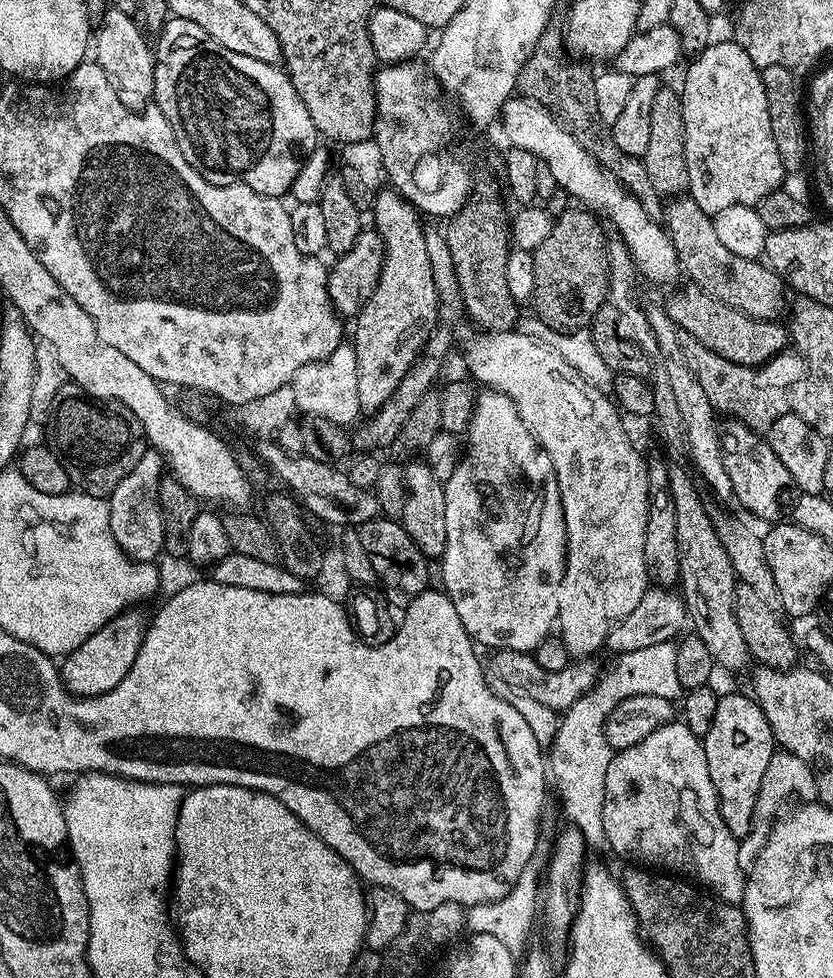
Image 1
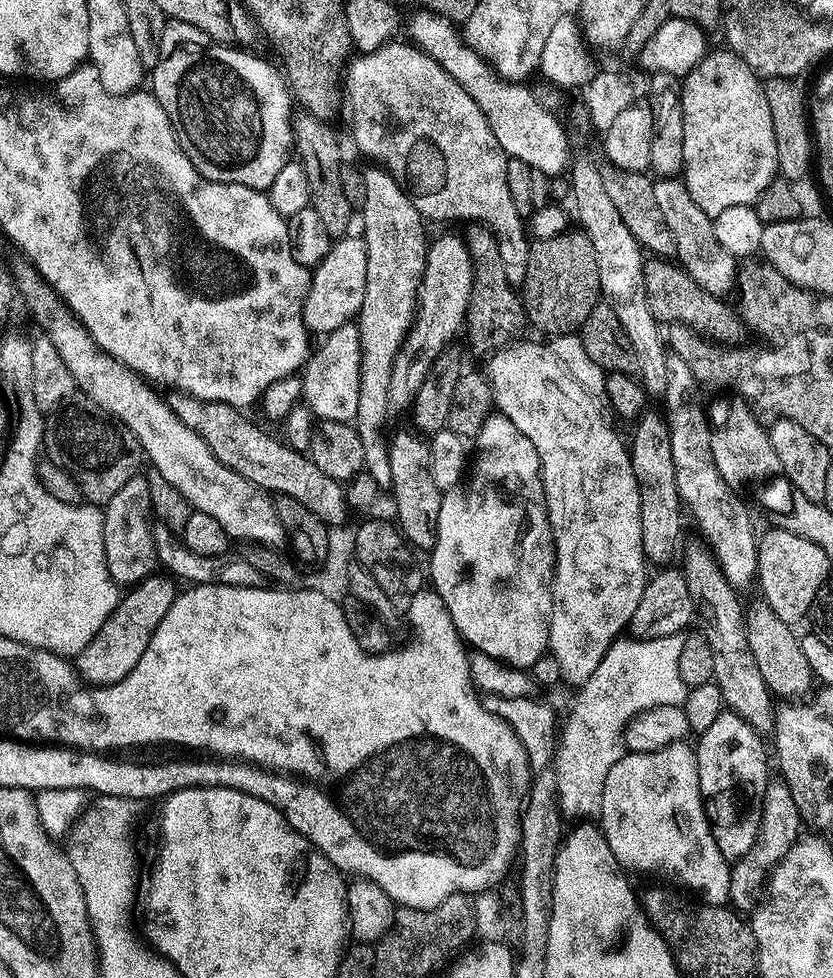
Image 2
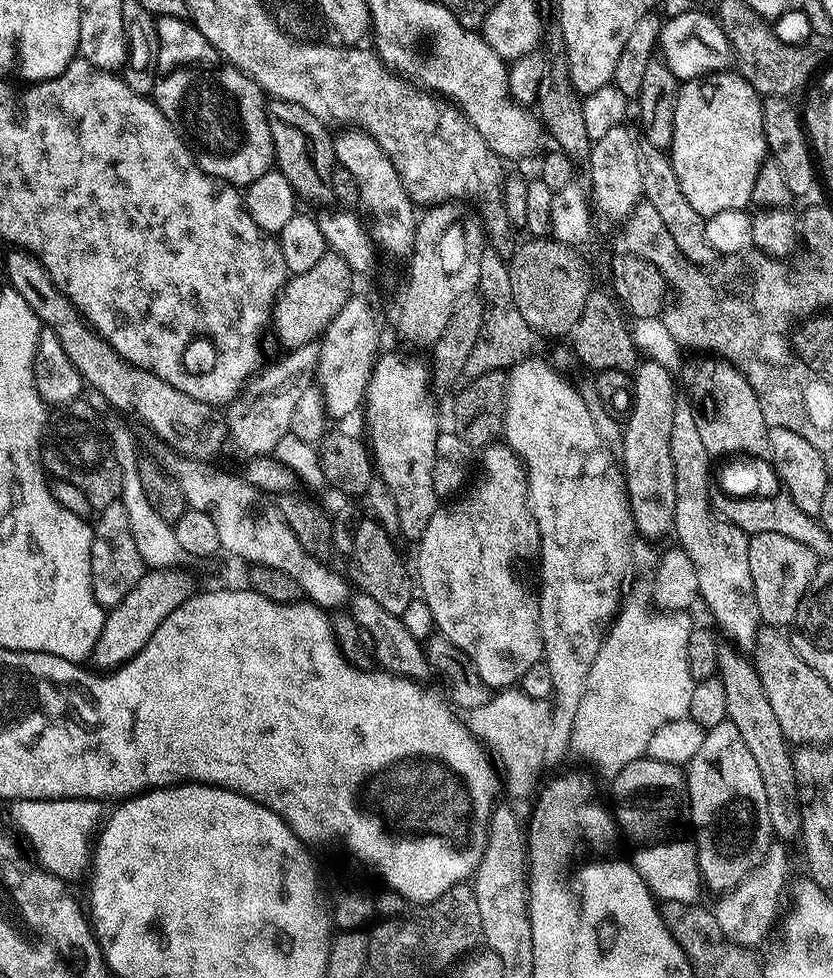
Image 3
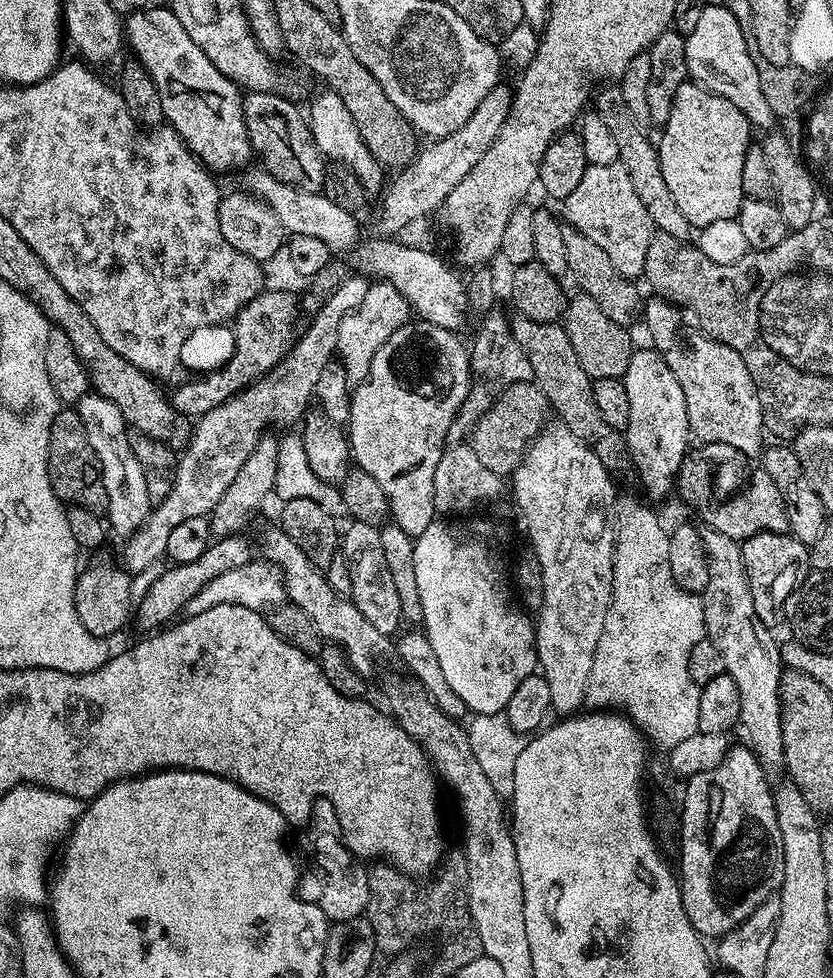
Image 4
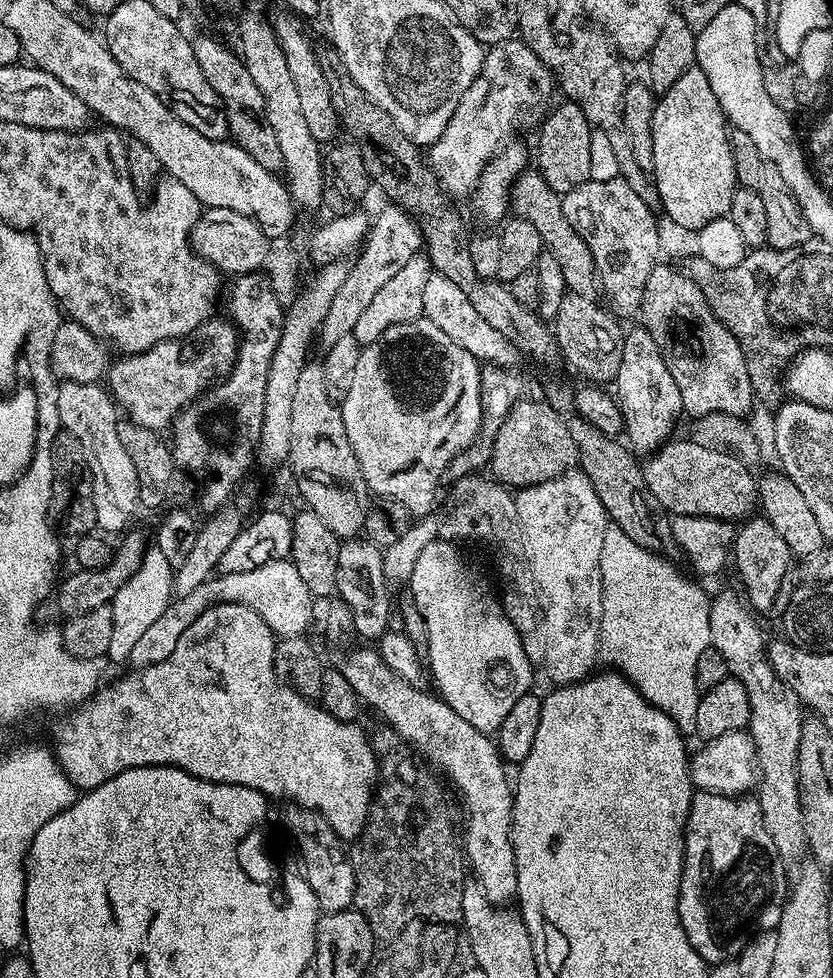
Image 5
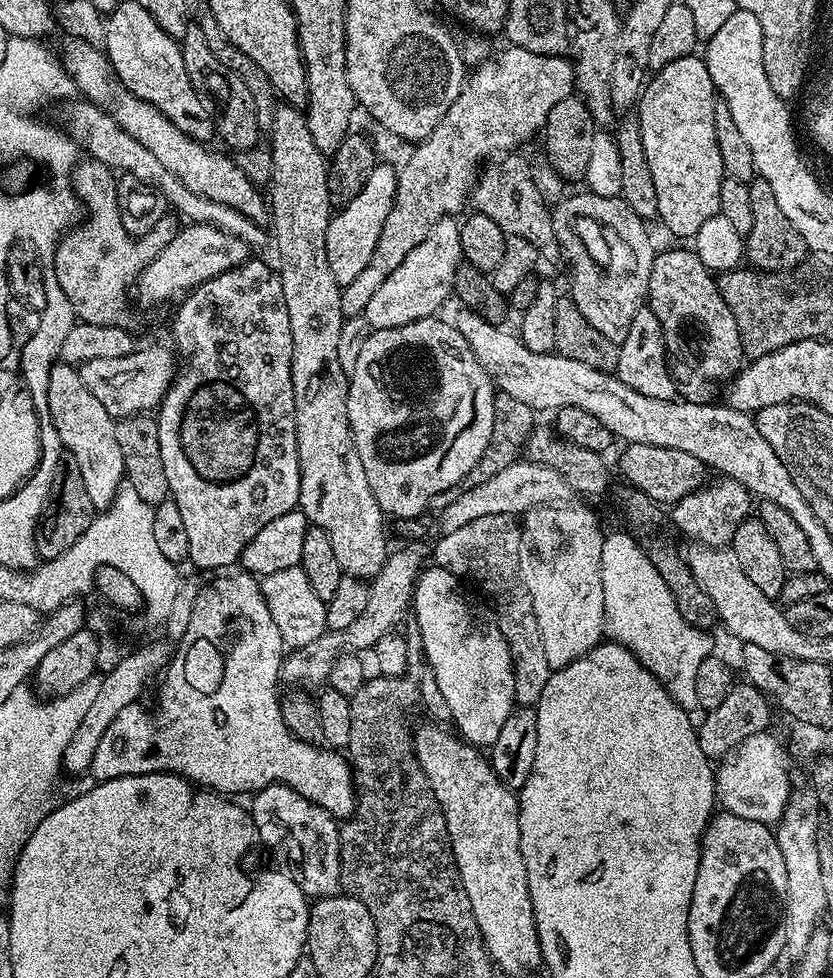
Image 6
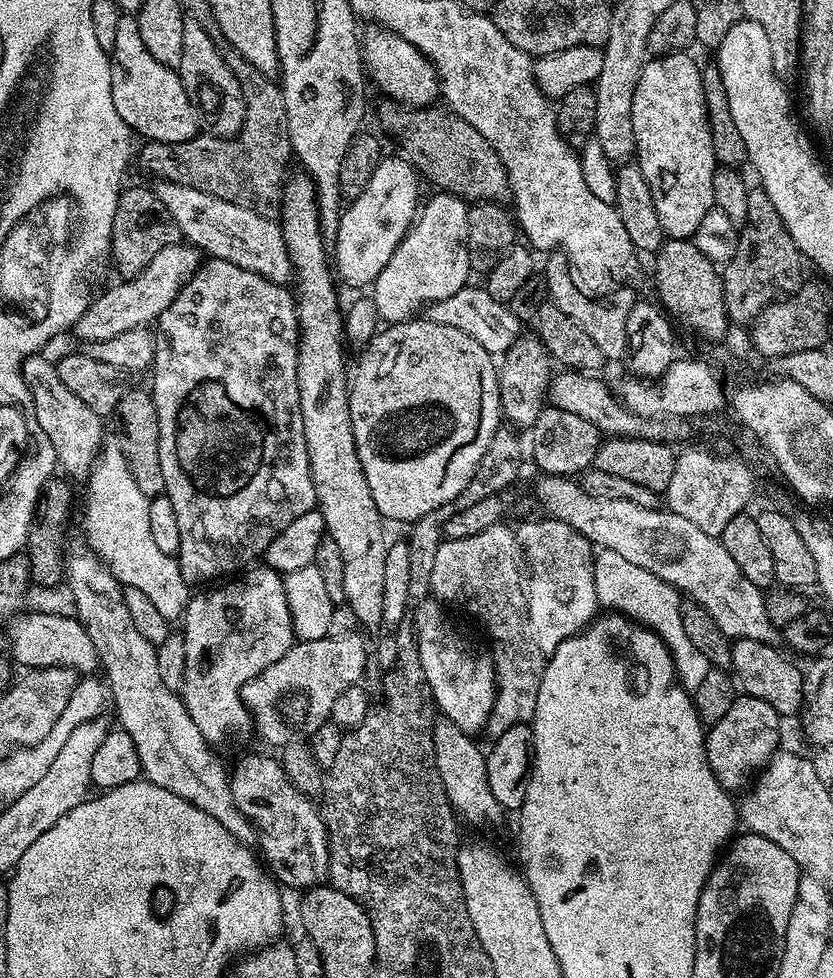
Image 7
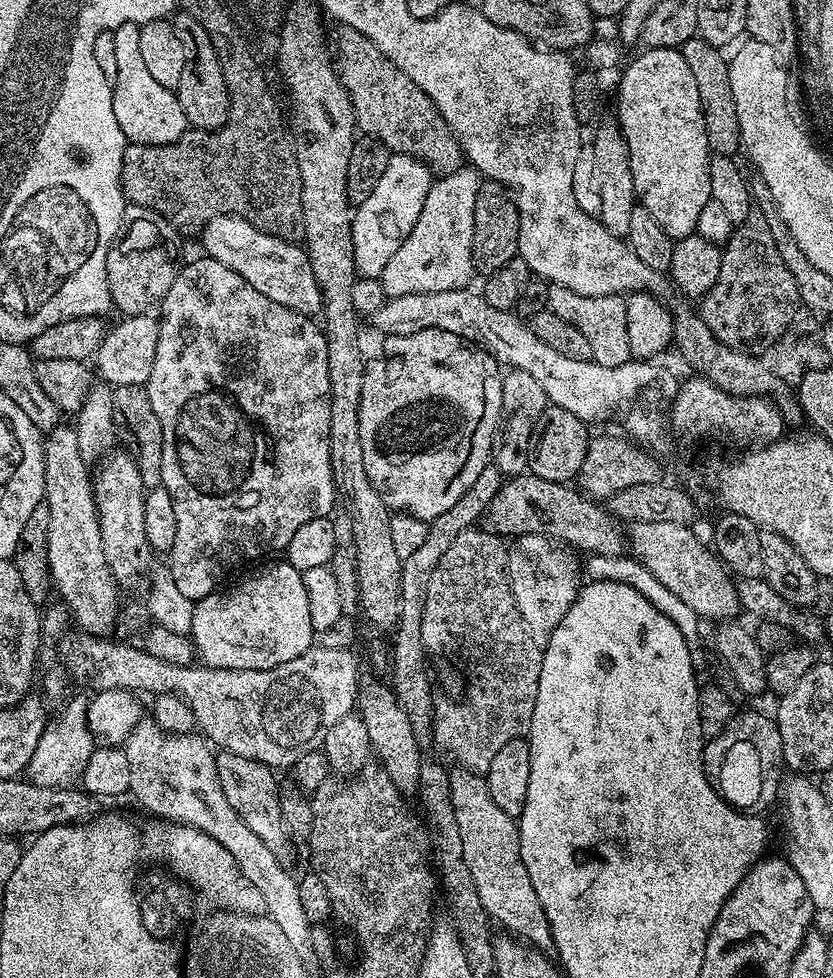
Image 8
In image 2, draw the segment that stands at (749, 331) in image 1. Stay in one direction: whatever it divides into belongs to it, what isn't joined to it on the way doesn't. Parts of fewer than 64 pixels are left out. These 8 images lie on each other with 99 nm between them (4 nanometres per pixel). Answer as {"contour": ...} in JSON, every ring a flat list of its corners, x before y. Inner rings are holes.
{"contour":[[648,258,644,261,644,294,650,314,661,325,684,324,696,332,720,342,728,342,736,331,741,331,741,323,735,311,723,303,721,297,712,296,692,281,683,268,664,258],[673,264,673,265,672,265],[720,339,720,340,719,340]]}

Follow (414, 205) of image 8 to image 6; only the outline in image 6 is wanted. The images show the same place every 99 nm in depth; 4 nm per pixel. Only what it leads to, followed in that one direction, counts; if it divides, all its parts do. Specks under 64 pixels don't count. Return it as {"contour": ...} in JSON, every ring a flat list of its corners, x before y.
{"contour":[[384,162,377,163,376,168,370,170,370,178,366,178,362,194,343,205,328,224,326,258,330,258,330,270,341,286,354,282,354,278,366,270,366,262,370,262,370,254,374,254,374,248,378,246,382,226,386,226,396,194,396,173,395,167,391,168]]}

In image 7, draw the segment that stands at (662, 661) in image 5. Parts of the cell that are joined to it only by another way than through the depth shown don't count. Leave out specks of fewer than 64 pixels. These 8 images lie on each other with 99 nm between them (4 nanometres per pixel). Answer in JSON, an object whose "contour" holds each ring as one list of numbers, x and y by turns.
{"contour":[[601,548,594,556,594,590,596,591,596,602,601,609,611,610,613,613,626,616,629,620,635,620,643,628,650,629,654,634,658,634,664,639,664,644,672,652,672,661,676,667,676,679,689,694,698,690,698,685,706,679,706,674,713,668,711,662,707,660,705,654,696,650,690,644,690,639,686,638,684,627,682,627,682,618,680,617,681,593,676,591,671,585,657,574,650,570,636,566,629,559,622,558,612,549]]}

